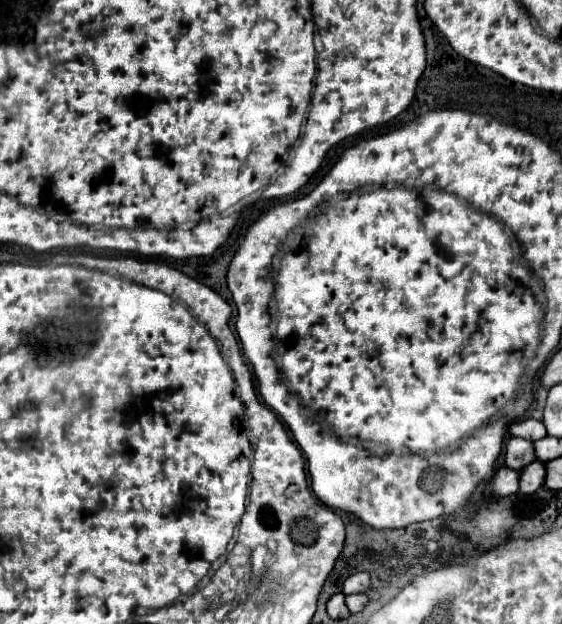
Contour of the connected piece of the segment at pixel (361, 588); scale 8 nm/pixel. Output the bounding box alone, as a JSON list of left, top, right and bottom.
[343,571,371,595]

